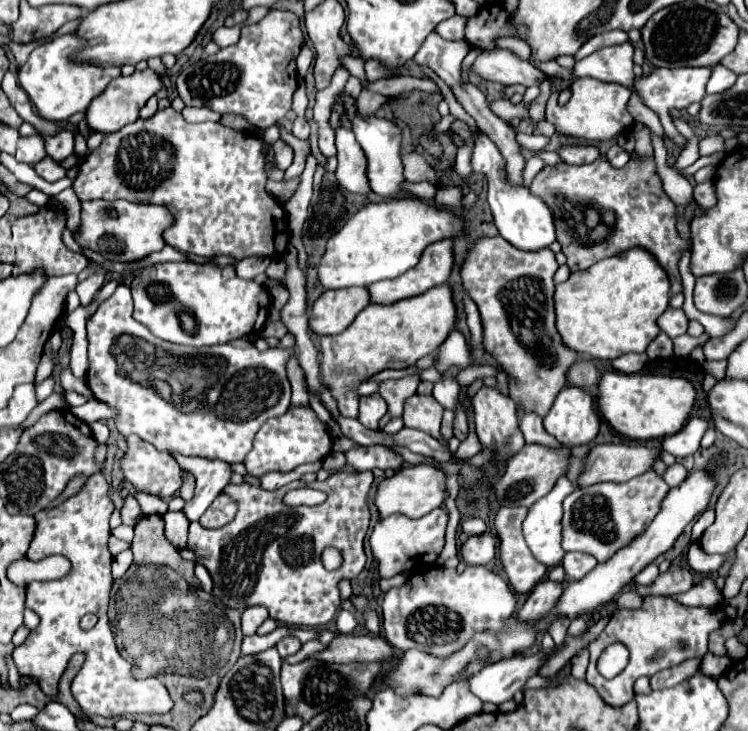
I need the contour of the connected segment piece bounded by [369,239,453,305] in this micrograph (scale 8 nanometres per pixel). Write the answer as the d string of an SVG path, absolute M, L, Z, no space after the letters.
M435 241L431 243L423 255L417 267L405 271L393 281L381 281L369 285L369 299L371 303L397 303L407 297L421 295L429 291L431 287L437 287L449 279L453 267L453 255L451 255L451 241Z

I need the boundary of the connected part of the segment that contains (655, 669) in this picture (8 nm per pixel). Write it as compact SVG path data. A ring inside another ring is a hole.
M645 597L643 607L629 611L615 611L605 631L589 645L589 665L587 665L587 683L597 687L601 699L613 707L629 703L635 693L633 685L639 677L651 677L667 667L675 667L691 657L703 657L707 653L709 635L727 621L723 605L715 607L687 607L677 603L673 597ZM611 643L623 643L629 649L629 665L615 679L605 679L595 669L597 657Z

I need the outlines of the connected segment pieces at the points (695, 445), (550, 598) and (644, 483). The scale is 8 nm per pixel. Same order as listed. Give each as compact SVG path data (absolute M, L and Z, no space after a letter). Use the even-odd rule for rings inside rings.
M691 417L679 433L665 437L661 445L671 455L689 455L693 453L693 449L699 449L703 433L705 433L705 419Z
M543 579L541 583L537 583L537 587L533 587L529 599L525 601L525 605L519 611L519 617L525 619L525 621L543 619L555 607L561 591L563 591L563 583Z
M649 469L625 483L597 483L573 491L563 501L563 549L589 553L603 563L653 521L653 515L659 511L661 499L667 491L669 485L655 473L655 469Z

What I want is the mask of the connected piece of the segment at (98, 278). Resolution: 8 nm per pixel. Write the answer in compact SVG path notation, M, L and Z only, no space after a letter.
M97 271L97 273L89 275L85 281L81 281L77 285L77 289L75 289L77 295L79 295L79 299L81 299L81 303L89 305L93 301L95 293L103 287L103 283L105 283L105 271Z

